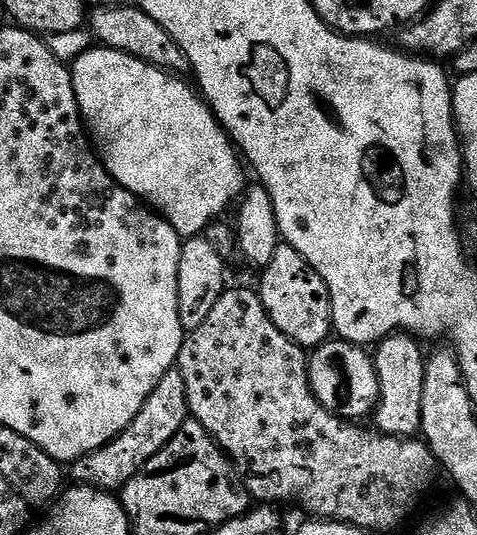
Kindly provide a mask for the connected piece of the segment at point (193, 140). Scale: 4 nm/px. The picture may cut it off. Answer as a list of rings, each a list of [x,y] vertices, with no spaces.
[[[92,47],[87,53],[81,53],[72,62],[70,78],[84,128],[103,167],[116,183],[120,183],[120,187],[136,195],[143,206],[163,217],[179,237],[185,239],[205,234],[214,217],[220,216],[230,204],[233,206],[241,198],[247,181],[242,174],[240,154],[234,142],[226,136],[226,130],[219,125],[213,109],[193,84],[185,85],[181,76],[105,47]]]

